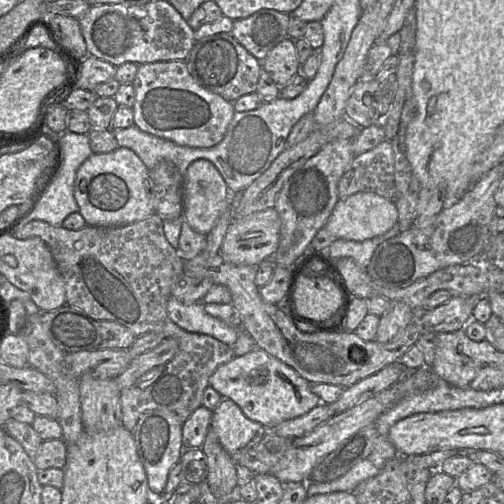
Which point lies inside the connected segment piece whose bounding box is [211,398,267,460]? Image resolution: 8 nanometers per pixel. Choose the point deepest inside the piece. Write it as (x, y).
(234, 430)

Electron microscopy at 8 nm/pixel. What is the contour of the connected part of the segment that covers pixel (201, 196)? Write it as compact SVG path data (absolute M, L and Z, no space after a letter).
M206 160L193 161L183 176L183 212L181 220L196 232L207 235L230 205L230 191L215 165Z

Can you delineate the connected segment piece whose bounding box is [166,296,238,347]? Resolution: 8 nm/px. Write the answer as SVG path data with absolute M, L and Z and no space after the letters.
M170 296L166 309L169 318L185 331L209 335L230 347L235 345L237 329L206 313L201 302L186 305Z

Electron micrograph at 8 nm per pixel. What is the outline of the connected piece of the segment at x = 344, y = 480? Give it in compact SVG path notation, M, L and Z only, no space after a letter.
M366 458L356 464L346 474L331 482L316 483L307 481L307 496L338 491L353 492L361 482L376 476L381 470L382 468L378 468L371 460Z

